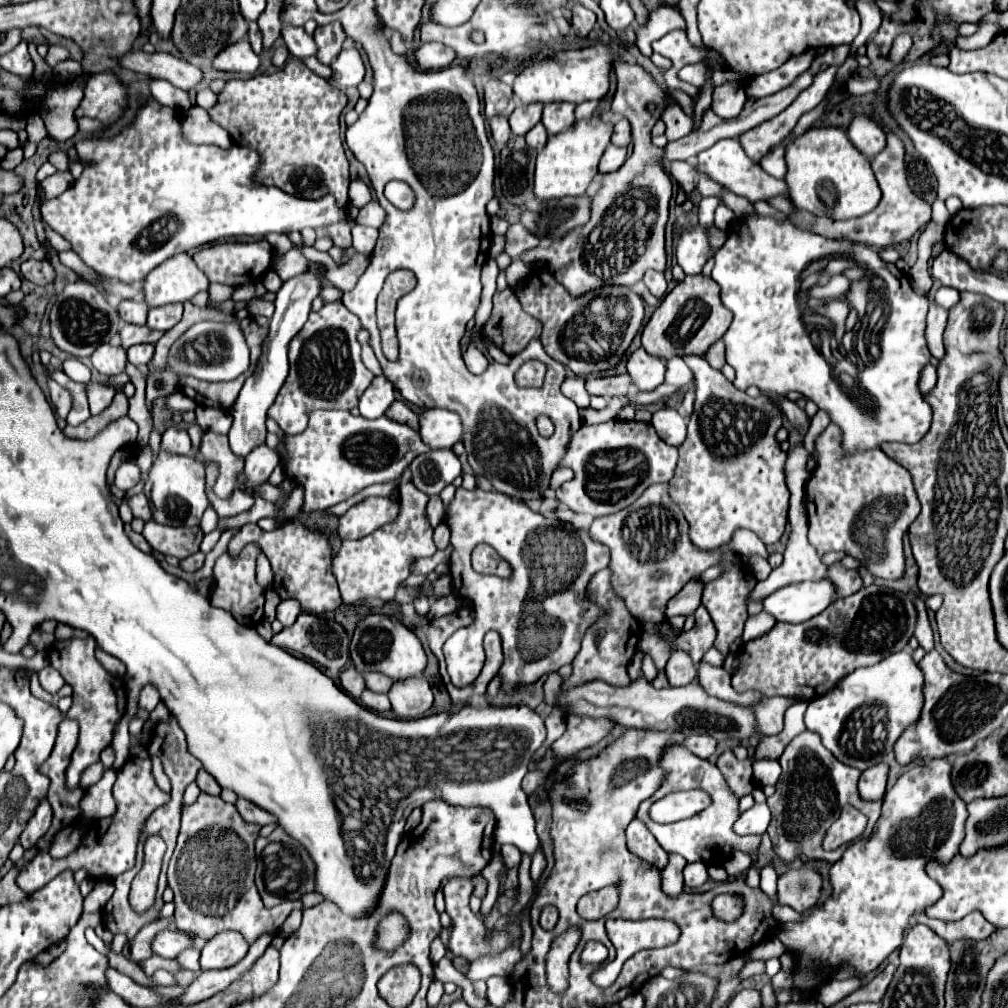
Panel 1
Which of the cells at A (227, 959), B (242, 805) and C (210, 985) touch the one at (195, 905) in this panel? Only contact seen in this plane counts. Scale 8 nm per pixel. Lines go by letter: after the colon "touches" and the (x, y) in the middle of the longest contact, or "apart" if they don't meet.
A: touches (232, 930)
B: touches (243, 818)
C: touches (262, 935)

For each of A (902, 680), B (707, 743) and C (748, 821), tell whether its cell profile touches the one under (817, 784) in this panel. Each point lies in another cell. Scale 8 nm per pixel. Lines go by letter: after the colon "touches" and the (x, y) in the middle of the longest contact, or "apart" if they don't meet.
A: touches (831, 751)
B: apart
C: touches (770, 816)

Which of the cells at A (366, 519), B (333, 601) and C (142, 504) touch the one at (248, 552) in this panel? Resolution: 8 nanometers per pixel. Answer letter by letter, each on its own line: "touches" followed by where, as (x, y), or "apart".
A: apart
B: touches (242, 547)
C: apart

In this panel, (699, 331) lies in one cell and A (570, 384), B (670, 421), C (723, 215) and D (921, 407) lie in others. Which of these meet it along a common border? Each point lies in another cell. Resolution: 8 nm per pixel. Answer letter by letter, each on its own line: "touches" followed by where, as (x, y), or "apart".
A: apart
B: apart
C: apart
D: touches (723, 305)

